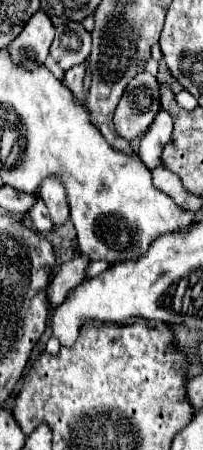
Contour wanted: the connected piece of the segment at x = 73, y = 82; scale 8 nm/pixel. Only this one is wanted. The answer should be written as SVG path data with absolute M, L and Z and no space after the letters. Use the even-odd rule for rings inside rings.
M77 65L77 67L71 67L67 73L65 73L65 85L69 89L73 89L75 93L75 99L77 101L85 101L85 95L83 95L83 77L85 77L85 65Z

